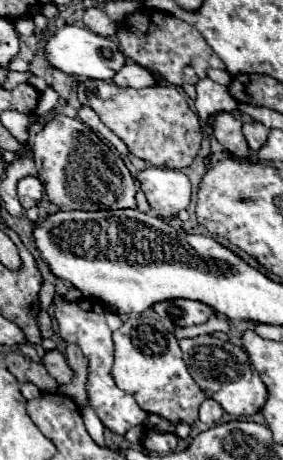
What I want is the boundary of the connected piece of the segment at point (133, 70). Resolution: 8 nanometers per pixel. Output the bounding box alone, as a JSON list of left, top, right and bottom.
[110,61,156,89]

